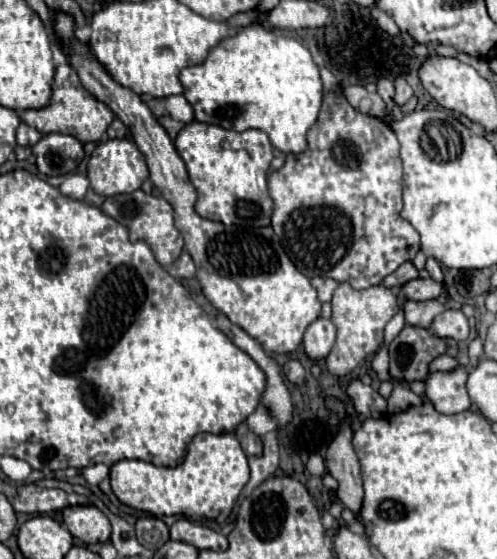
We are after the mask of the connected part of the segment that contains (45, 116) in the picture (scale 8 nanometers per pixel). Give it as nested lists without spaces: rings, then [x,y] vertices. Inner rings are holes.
[[[67,62],[57,66],[51,104],[45,108],[39,108],[39,110],[25,110],[25,114],[23,114],[23,122],[27,122],[29,126],[35,126],[41,134],[63,132],[63,134],[75,136],[83,144],[85,142],[99,142],[101,136],[105,134],[105,130],[109,128],[109,124],[113,122],[113,118],[115,118],[115,114],[109,110],[109,106],[103,104],[101,100],[97,100],[93,94],[89,94],[83,88],[79,74]]]

